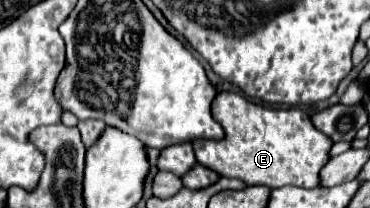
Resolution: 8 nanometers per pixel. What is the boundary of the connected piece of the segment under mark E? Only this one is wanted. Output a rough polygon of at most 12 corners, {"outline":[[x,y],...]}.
{"outline":[[235,92],[197,162],[247,186],[317,188],[331,140],[297,108]]}

